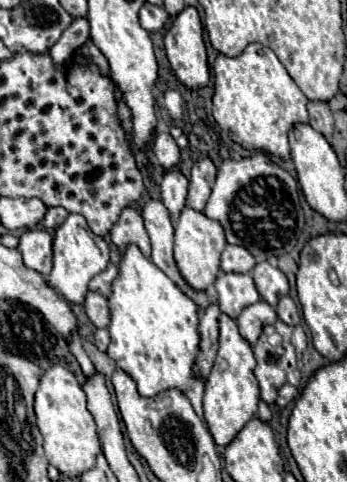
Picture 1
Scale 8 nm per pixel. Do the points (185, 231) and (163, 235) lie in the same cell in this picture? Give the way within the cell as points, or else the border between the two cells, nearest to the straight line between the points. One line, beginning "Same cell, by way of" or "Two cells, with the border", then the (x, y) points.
Two cells, with the border (174, 225), (173, 256), (182, 277), (194, 289), (208, 290)

